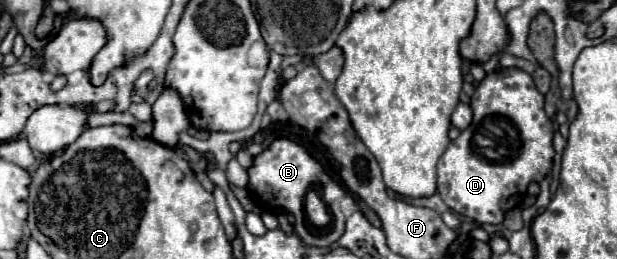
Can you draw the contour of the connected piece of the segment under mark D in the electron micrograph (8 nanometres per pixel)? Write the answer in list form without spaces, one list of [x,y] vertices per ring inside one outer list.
[[[511,68],[511,70],[501,70],[501,72],[487,74],[481,80],[481,84],[477,86],[477,90],[475,90],[475,94],[471,98],[471,110],[473,110],[473,124],[467,130],[463,130],[457,140],[453,140],[449,144],[449,148],[445,150],[445,154],[439,160],[439,166],[437,166],[437,192],[439,192],[439,196],[443,198],[443,202],[453,212],[469,216],[471,220],[475,220],[479,224],[495,224],[497,226],[497,224],[503,222],[503,216],[519,204],[521,196],[527,192],[527,186],[531,182],[539,182],[539,180],[543,180],[545,176],[551,174],[551,170],[553,170],[553,158],[555,158],[555,150],[553,150],[553,122],[547,118],[547,114],[543,110],[543,94],[535,88],[531,76],[527,72],[523,72],[523,70],[519,70],[519,68]]]

